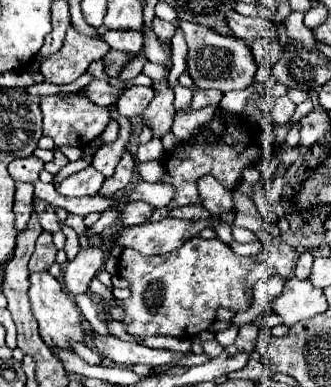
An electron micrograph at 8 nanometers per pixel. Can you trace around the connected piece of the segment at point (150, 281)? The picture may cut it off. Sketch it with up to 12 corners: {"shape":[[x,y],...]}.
{"shape":[[193,237],[163,255],[123,249],[127,333],[191,339],[219,307],[253,305],[261,263],[289,279],[281,239],[239,257]]}

